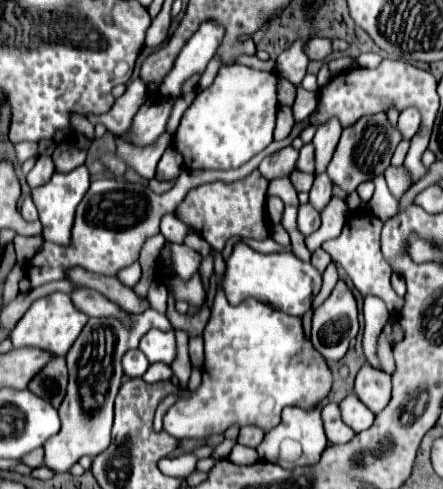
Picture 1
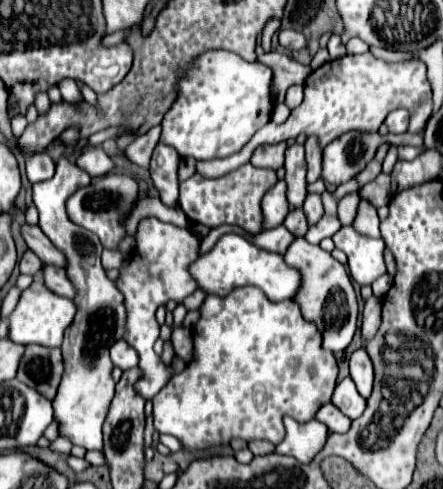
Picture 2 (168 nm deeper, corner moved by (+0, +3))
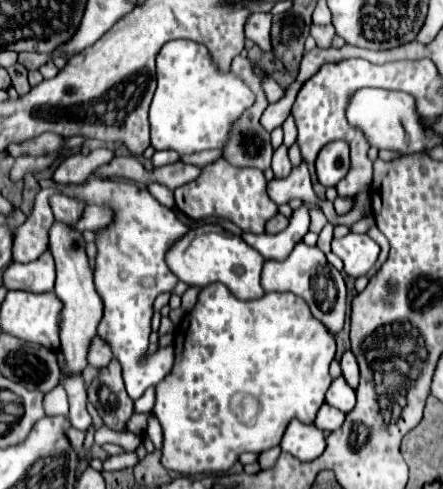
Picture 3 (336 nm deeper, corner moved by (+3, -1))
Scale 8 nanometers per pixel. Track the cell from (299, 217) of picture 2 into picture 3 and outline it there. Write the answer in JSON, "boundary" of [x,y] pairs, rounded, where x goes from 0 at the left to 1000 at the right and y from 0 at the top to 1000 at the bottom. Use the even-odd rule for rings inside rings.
{"boundary":[[[621,438],[621,442],[607,450],[607,458],[603,458],[598,474],[621,479],[621,474],[634,474],[639,466],[648,466],[648,462],[652,462],[652,446],[643,446],[639,438]]]}

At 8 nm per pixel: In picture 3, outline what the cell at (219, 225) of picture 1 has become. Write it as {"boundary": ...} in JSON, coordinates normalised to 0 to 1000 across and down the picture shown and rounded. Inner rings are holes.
{"boundary":[[[490,327],[485,335],[463,339],[454,360],[395,389],[395,421],[418,442],[449,450],[463,442],[499,442],[535,458],[549,474],[594,479],[598,458],[625,438],[625,421],[603,401],[603,368],[589,348],[576,344],[535,344],[512,327]]]}

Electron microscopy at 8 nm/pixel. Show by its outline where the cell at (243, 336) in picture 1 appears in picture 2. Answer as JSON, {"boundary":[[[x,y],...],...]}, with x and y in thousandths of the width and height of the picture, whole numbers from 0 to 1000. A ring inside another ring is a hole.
{"boundary":[[[551,585],[551,589],[528,589],[515,605],[497,609],[483,601],[470,601],[460,622],[451,626],[451,650],[433,671],[433,703],[438,703],[438,724],[433,736],[424,740],[424,748],[415,753],[415,761],[406,761],[402,769],[393,769],[348,814],[348,875],[361,888],[388,888],[411,904],[411,916],[420,920],[460,920],[474,912],[515,912],[524,896],[542,896],[542,900],[605,900],[614,908],[628,908],[641,896],[641,867],[637,855],[641,851],[659,851],[668,863],[695,863],[713,851],[713,843],[722,838],[722,830],[740,826],[758,789],[758,773],[763,773],[763,744],[749,720],[727,712],[727,687],[722,675],[713,671],[713,663],[695,658],[682,650],[677,642],[677,626],[664,613],[637,613],[637,618],[609,618],[596,597],[587,597],[587,589],[569,589],[569,585]]]}

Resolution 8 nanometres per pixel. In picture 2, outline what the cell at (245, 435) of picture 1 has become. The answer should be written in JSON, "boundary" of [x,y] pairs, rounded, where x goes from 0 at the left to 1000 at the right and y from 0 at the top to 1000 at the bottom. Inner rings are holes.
{"boundary":[[[573,900],[573,904],[560,904],[560,916],[569,920],[573,933],[600,933],[600,928],[614,928],[623,912],[614,912],[609,904],[596,904],[596,900]]]}

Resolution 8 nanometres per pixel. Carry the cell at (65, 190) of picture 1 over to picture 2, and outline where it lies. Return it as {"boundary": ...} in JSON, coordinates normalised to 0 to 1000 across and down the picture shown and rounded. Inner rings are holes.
{"boundary":[[[135,323],[135,331],[126,335],[122,364],[77,376],[77,417],[90,434],[86,462],[117,491],[117,499],[135,507],[144,524],[153,524],[149,564],[163,573],[163,585],[172,589],[167,622],[176,630],[163,663],[144,679],[140,703],[144,765],[131,789],[131,806],[117,822],[122,855],[140,871],[135,883],[153,892],[167,908],[181,908],[194,920],[230,920],[235,851],[244,838],[244,822],[257,810],[257,777],[248,769],[253,744],[244,732],[244,712],[257,695],[275,691],[284,638],[280,638],[280,605],[257,585],[257,577],[239,569],[235,548],[226,540],[230,519],[226,487],[208,474],[194,474],[176,458],[163,458],[144,425],[153,401],[194,376],[203,376],[203,360],[176,339],[163,339],[153,323]]]}

